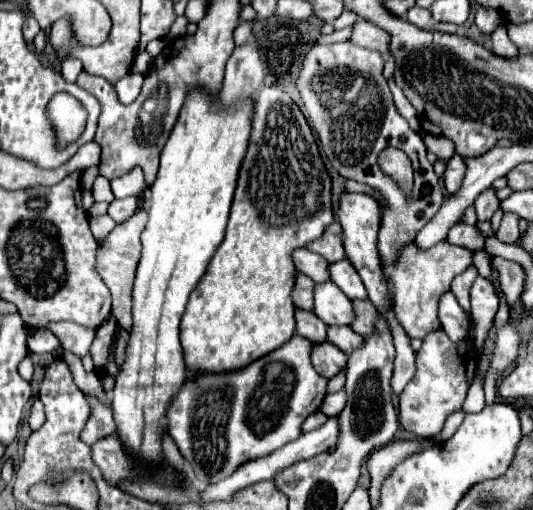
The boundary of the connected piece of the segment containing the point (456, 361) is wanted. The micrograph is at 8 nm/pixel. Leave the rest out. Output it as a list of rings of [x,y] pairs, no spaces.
[[[436,328],[424,336],[422,348],[416,352],[416,374],[400,394],[398,420],[404,430],[420,438],[432,438],[442,430],[446,416],[462,408],[468,386],[472,384],[478,368],[476,352],[462,350],[462,346],[464,344],[452,342],[442,328]]]

